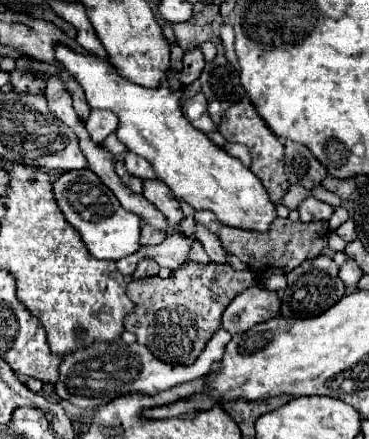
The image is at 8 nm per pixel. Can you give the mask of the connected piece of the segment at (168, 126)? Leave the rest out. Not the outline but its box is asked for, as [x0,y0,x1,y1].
[56,42,276,230]

